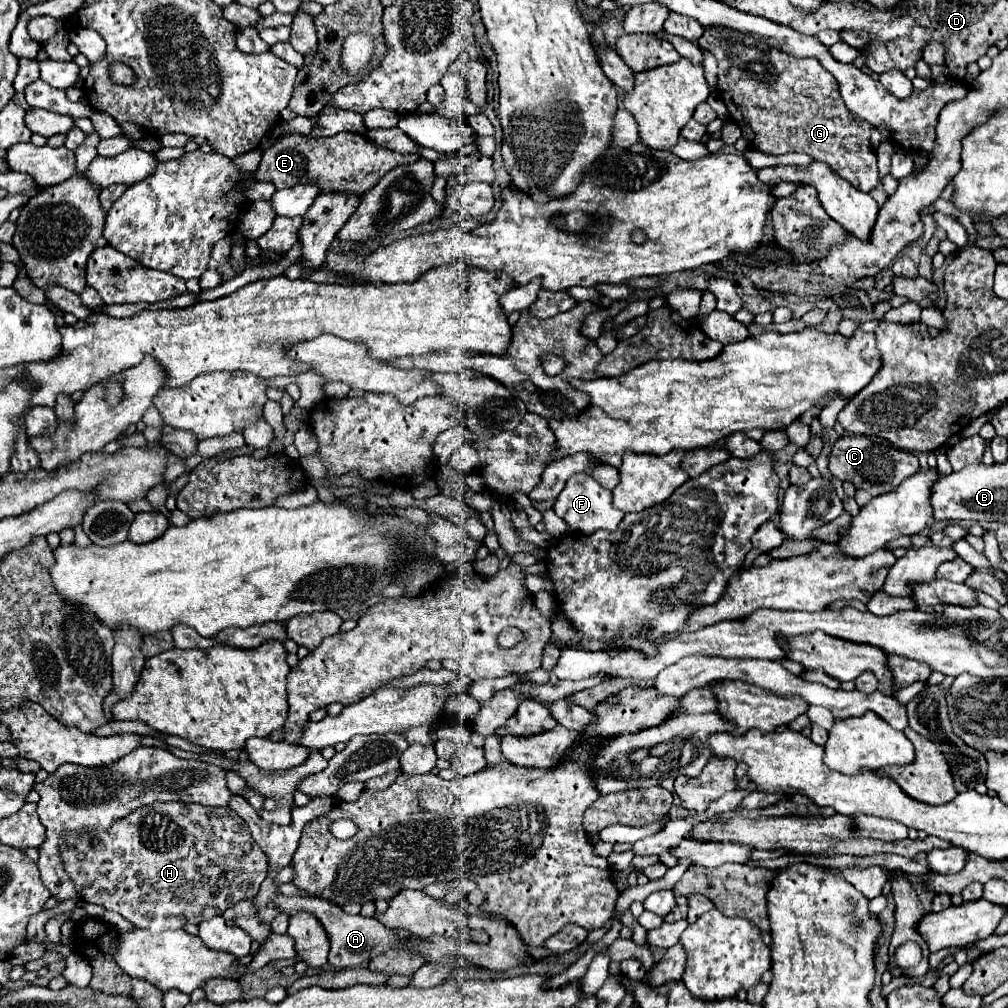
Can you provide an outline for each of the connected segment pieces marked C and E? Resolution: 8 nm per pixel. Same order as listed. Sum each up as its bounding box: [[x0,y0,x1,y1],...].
[[828,436,920,506],[256,134,420,194]]

